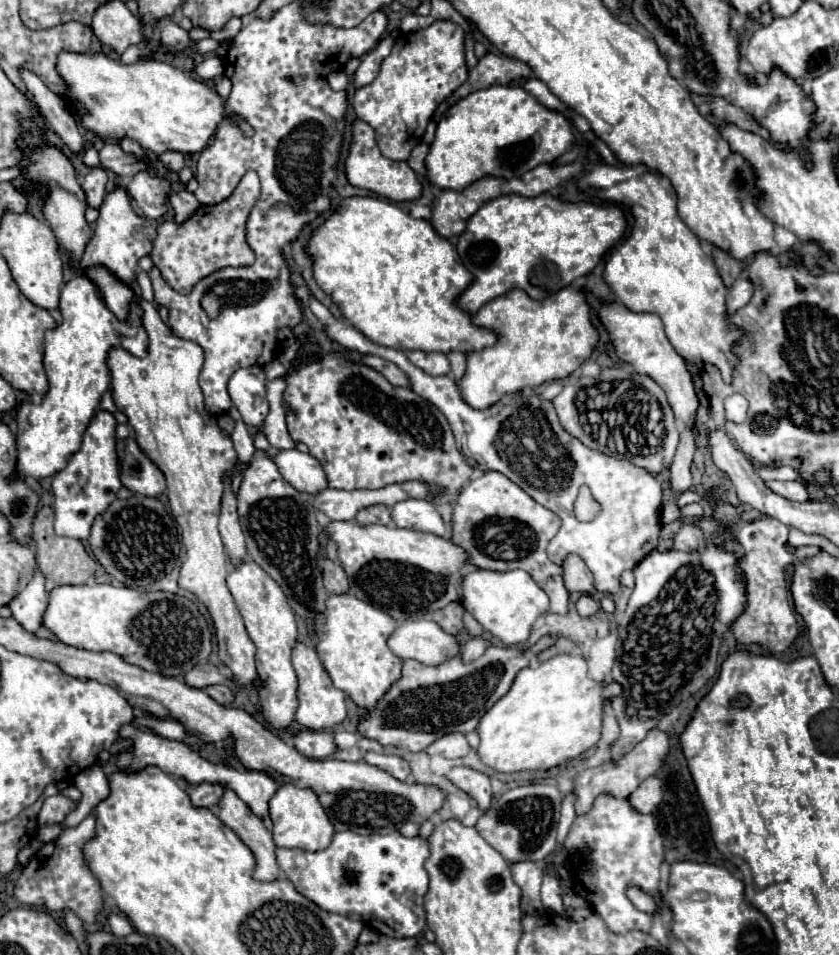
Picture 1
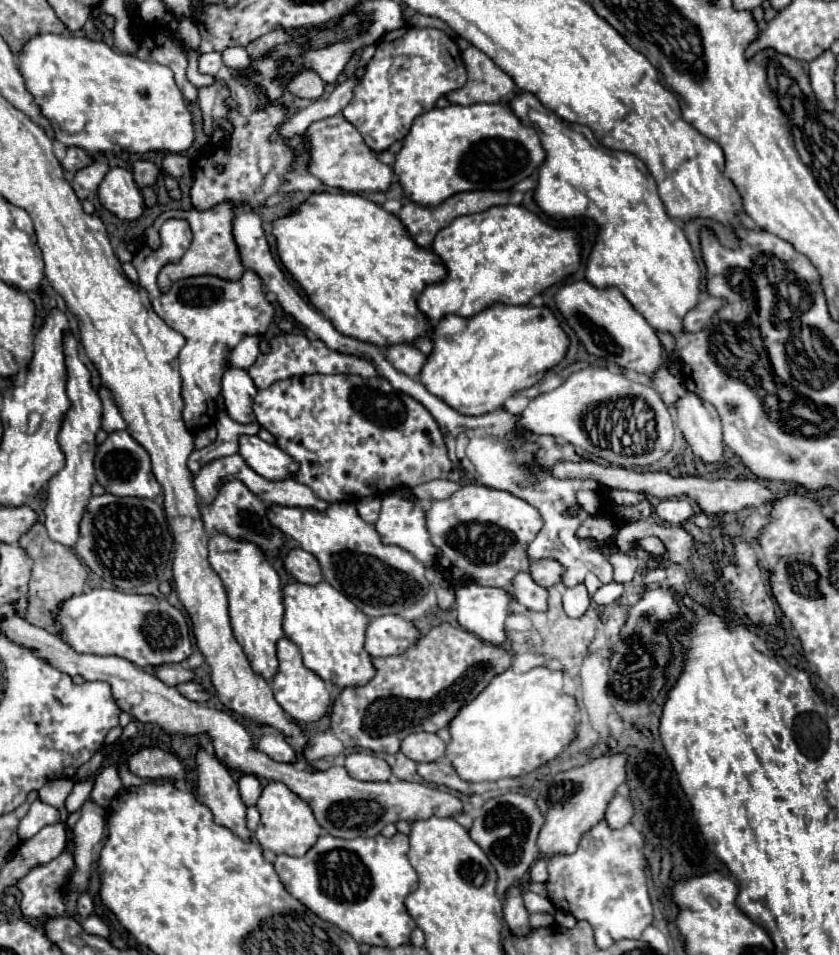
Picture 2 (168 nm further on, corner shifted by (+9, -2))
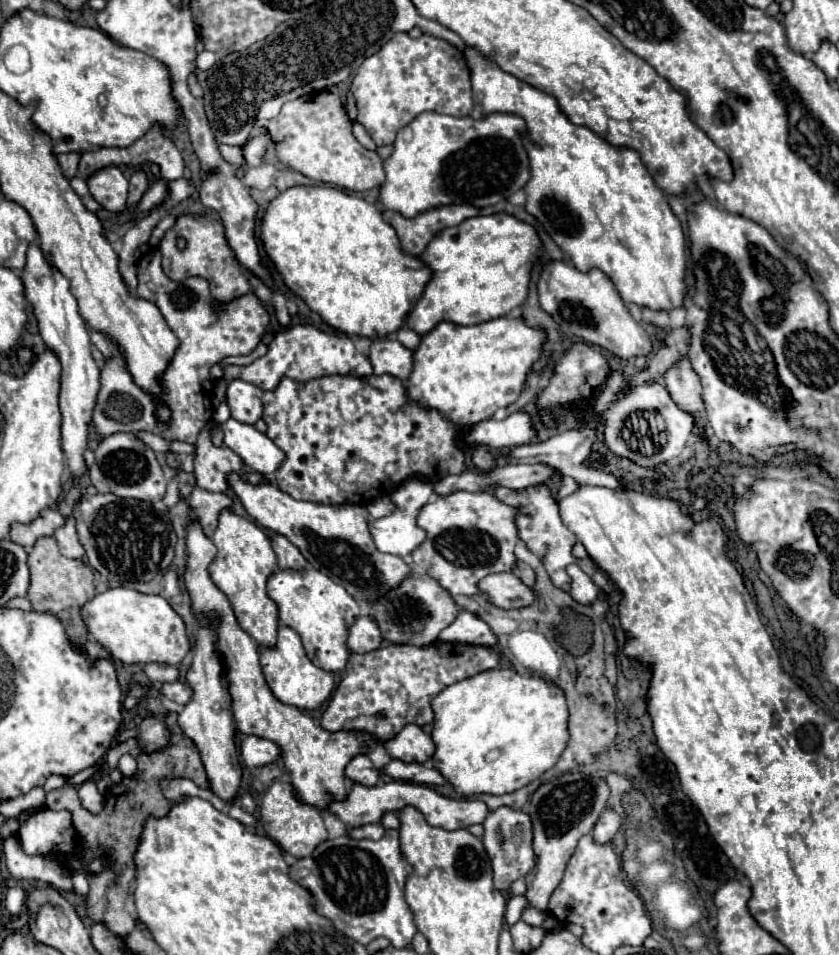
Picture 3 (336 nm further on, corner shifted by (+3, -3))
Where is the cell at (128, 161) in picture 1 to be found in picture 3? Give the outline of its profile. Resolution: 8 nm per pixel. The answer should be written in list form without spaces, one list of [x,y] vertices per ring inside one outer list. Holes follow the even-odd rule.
[[[68,152],[68,154],[58,154],[58,156],[56,156],[56,160],[58,160],[58,164],[60,164],[60,168],[62,168],[64,176],[66,176],[68,180],[72,180],[72,178],[76,176],[80,156],[78,156],[76,152]]]

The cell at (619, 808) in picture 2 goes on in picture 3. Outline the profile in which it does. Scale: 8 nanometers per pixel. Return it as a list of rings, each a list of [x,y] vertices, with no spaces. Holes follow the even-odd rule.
[[[606,808],[606,810],[600,814],[598,822],[594,824],[594,830],[592,830],[594,840],[596,840],[598,844],[606,844],[606,842],[610,842],[612,836],[620,830],[622,822],[624,822],[622,816],[618,816],[614,810]]]

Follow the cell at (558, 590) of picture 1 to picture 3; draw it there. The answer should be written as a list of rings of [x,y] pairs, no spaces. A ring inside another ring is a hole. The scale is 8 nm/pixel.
[[[514,572],[488,574],[478,582],[478,590],[488,596],[488,602],[502,610],[522,608],[534,602],[534,592],[520,582]]]

